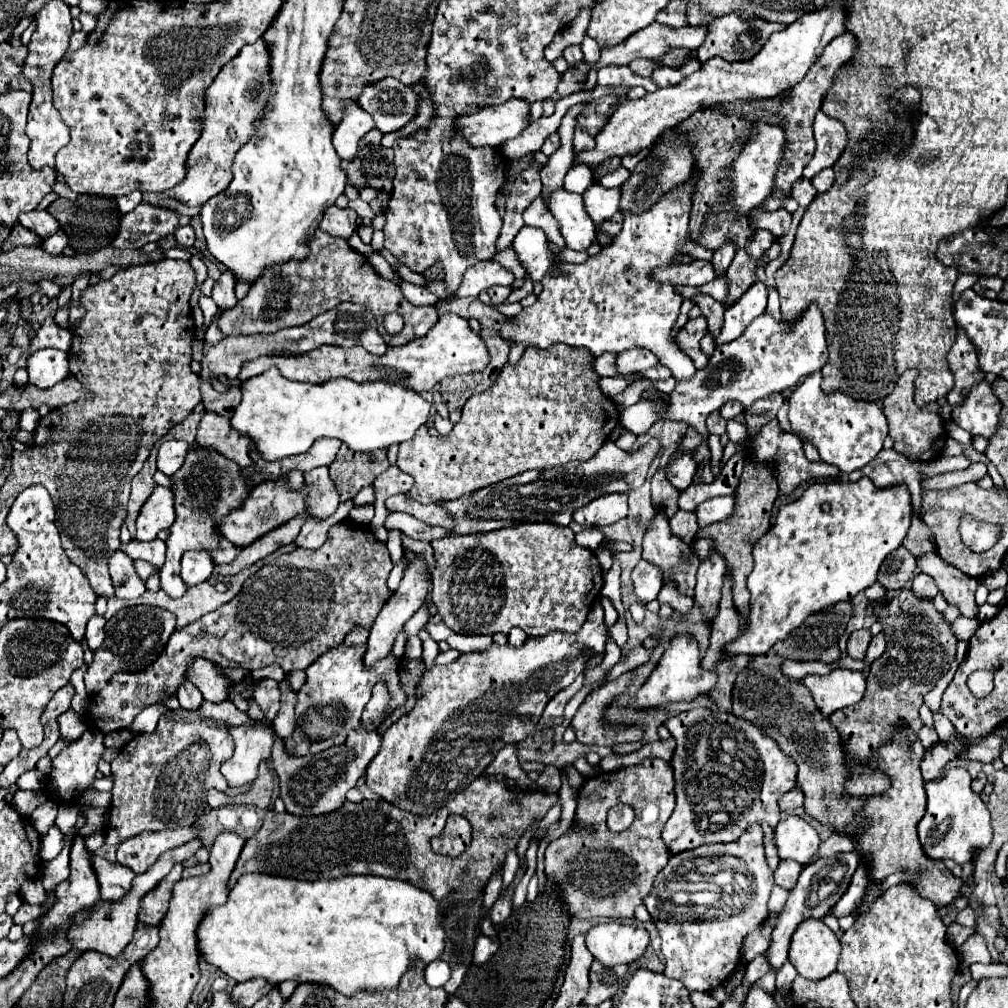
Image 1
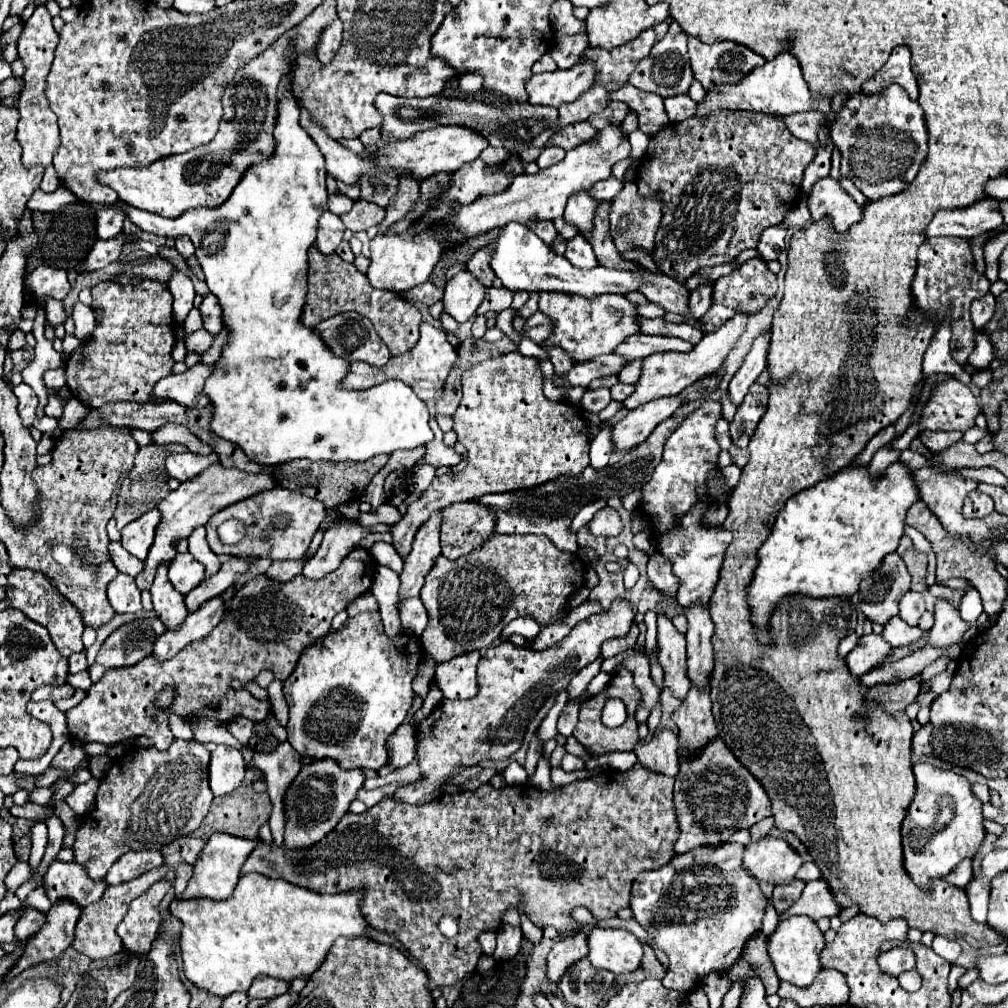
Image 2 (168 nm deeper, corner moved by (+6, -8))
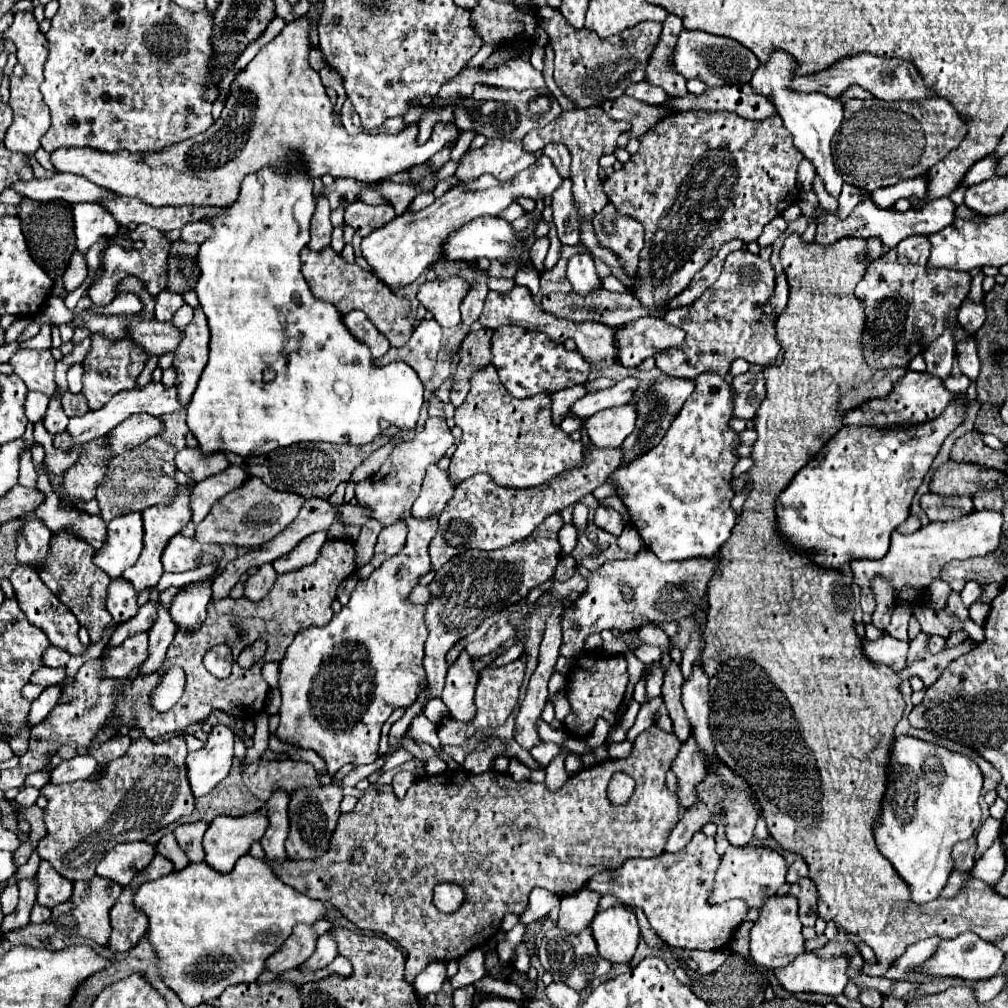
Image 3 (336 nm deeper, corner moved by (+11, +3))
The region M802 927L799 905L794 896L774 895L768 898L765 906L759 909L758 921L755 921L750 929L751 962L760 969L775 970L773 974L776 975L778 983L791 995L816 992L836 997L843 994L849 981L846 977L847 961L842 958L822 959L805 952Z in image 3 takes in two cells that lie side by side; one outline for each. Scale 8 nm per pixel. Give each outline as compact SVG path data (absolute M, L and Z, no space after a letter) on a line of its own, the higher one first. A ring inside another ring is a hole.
M774 895L768 898L765 906L759 909L758 921L750 929L750 954L752 963L758 968L771 968L772 970L785 969L796 957L805 954L805 938L802 936L802 921L799 917L799 905L794 896Z
M805 952L785 969L777 969L773 974L791 995L816 992L836 997L843 994L848 984L846 968L847 961L842 958L822 959Z

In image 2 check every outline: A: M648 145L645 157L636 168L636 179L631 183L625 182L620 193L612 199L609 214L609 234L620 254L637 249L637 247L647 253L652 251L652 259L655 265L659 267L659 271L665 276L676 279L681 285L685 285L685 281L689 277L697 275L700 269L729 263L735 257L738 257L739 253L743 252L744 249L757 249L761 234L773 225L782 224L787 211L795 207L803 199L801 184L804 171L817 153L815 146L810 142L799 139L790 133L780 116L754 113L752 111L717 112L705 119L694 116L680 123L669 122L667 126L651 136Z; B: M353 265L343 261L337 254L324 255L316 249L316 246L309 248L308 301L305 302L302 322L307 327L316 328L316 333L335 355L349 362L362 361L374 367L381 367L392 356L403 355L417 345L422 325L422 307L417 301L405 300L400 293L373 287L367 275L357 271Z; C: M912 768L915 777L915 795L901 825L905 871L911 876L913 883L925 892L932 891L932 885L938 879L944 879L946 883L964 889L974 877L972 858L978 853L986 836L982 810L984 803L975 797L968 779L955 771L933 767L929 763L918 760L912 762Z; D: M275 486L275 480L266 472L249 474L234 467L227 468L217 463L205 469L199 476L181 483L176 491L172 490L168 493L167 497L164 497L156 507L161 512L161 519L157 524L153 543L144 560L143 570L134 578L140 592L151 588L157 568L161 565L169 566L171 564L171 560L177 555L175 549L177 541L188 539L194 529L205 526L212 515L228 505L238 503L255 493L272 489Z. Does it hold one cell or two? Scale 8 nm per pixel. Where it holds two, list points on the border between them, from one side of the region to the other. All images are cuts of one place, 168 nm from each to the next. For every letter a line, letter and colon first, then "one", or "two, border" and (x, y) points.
A: two, border (634, 182), (641, 196), (654, 196), (661, 206), (653, 251)
B: two, border (316, 328), (323, 320), (339, 312), (358, 312), (370, 321), (375, 332), (392, 355)
C: two, border (971, 858), (966, 857), (944, 878)
D: one

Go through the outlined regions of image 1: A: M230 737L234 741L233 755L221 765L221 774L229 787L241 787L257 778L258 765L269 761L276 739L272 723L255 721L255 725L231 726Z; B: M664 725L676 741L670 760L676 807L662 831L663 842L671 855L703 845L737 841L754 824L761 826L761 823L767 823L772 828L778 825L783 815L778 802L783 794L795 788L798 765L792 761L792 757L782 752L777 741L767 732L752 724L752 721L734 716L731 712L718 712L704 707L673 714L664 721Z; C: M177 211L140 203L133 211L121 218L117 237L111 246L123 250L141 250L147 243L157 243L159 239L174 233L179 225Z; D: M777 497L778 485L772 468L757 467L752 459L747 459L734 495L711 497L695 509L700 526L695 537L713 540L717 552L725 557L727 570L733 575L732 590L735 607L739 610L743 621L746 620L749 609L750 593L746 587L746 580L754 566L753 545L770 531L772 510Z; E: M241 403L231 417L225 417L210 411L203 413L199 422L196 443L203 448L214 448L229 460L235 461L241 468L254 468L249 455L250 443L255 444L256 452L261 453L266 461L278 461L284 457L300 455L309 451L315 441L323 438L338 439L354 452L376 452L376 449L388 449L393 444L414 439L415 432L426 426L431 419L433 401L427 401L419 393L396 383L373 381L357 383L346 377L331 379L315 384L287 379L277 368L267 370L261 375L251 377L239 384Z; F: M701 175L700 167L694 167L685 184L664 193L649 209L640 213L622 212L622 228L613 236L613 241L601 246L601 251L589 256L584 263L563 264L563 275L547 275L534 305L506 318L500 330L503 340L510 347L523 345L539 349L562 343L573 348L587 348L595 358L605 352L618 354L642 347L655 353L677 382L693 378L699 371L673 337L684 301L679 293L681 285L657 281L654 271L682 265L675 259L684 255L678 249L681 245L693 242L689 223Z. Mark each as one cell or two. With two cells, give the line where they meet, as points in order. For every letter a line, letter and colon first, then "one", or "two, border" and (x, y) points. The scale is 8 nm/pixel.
A: one
B: one
C: one
D: two, border (734, 495), (733, 513), (728, 518), (700, 527)
E: two, border (230, 417), (229, 423), (252, 440)
F: one

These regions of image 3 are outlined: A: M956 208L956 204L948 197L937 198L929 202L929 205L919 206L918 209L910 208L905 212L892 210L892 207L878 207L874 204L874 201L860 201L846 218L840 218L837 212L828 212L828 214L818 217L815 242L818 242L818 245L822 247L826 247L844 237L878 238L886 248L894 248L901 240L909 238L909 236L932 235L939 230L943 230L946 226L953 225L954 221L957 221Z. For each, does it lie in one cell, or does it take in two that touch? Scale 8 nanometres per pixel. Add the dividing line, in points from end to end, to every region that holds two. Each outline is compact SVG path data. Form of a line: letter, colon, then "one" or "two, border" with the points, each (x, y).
A: one

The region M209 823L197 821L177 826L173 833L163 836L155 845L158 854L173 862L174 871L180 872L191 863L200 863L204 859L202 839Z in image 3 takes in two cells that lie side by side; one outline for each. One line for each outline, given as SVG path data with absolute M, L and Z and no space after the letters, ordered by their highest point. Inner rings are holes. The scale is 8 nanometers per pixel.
M197 821L194 823L183 823L177 826L173 831L173 836L176 837L176 842L180 849L190 859L191 863L200 863L204 859L204 849L202 839L209 823Z
M173 833L163 836L161 840L155 845L155 850L158 854L168 858L170 862L173 862L174 871L180 872L191 864L190 859L186 857L186 854L180 849L180 846L176 842L176 837Z

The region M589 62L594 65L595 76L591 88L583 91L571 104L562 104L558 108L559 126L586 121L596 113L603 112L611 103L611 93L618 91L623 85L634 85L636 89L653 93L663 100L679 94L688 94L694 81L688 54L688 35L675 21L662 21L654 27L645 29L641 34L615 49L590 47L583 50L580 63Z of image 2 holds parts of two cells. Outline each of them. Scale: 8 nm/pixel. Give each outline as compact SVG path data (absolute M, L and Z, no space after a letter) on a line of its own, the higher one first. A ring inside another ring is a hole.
M670 20L662 21L662 23L654 27L645 29L645 31L635 37L634 40L629 41L626 45L620 45L619 48L608 50L589 46L589 48L584 49L580 63L589 62L594 65L594 80L591 84L591 88L579 94L579 97L576 97L575 101L571 101L571 104L562 104L559 106L558 128L586 121L589 117L596 115L596 113L603 112L607 104L611 103L611 93L618 91L623 85L629 84L629 78L632 74L632 70L635 70L636 64L644 57L647 57L649 52L651 52L651 48L665 37L670 22Z
M671 21L667 33L644 57L636 64L635 70L629 78L629 84L636 89L653 93L662 97L663 100L679 94L688 94L694 81L688 54L688 35L685 30L675 21Z

